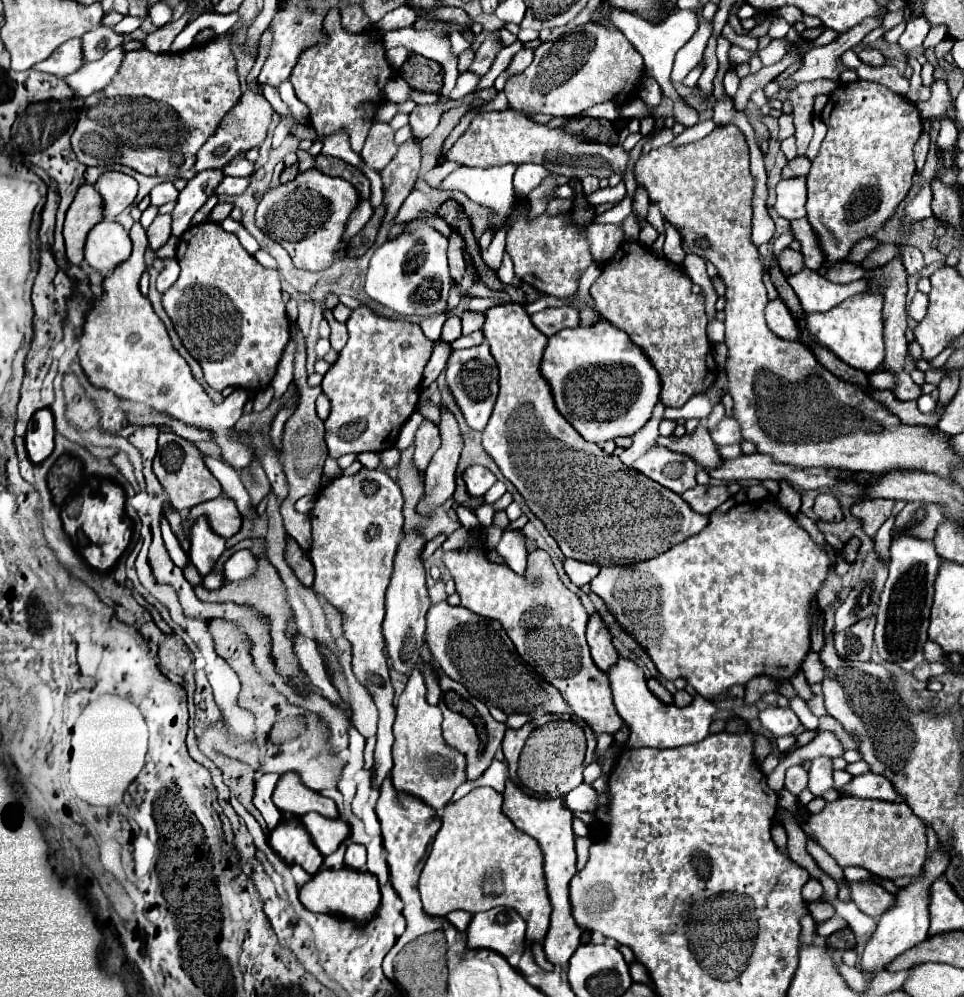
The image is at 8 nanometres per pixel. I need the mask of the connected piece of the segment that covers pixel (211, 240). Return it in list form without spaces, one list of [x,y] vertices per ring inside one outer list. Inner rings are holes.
[[[204,221],[200,225],[192,225],[178,243],[176,259],[180,263],[178,281],[162,295],[162,307],[172,319],[172,325],[188,349],[188,353],[198,359],[204,369],[206,383],[222,391],[226,387],[240,387],[246,391],[262,391],[270,385],[280,355],[290,339],[288,317],[284,309],[280,279],[276,269],[262,267],[238,241],[234,233],[226,233],[218,223]]]

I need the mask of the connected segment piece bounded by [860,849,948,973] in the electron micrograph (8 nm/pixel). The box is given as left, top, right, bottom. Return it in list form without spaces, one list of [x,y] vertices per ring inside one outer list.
[[[936,849],[936,853],[932,855],[932,859],[926,861],[924,865],[924,873],[922,879],[904,887],[898,895],[896,895],[896,909],[888,909],[878,923],[878,929],[874,931],[874,935],[870,937],[870,941],[866,943],[864,951],[862,951],[862,959],[860,959],[860,969],[864,973],[878,973],[882,969],[886,969],[886,965],[896,959],[900,953],[904,953],[906,949],[916,947],[918,943],[922,943],[924,939],[928,939],[928,897],[930,897],[930,885],[934,879],[942,877],[948,865],[948,857],[940,853],[940,849]]]

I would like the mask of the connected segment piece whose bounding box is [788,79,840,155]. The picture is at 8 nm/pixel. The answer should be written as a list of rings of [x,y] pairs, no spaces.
[[[818,79],[818,81],[810,81],[810,83],[800,83],[796,85],[788,99],[794,105],[794,125],[796,125],[796,145],[798,145],[798,155],[806,155],[808,143],[812,141],[812,105],[814,105],[814,97],[824,93],[830,95],[840,83],[838,81],[830,81],[830,79]]]

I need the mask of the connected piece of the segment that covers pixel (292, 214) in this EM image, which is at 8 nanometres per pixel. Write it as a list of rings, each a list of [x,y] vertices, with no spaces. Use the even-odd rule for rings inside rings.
[[[310,169],[306,173],[298,173],[294,181],[278,185],[264,195],[256,209],[256,227],[280,243],[296,267],[320,271],[334,261],[334,249],[342,239],[344,223],[358,201],[360,197],[348,181]]]

